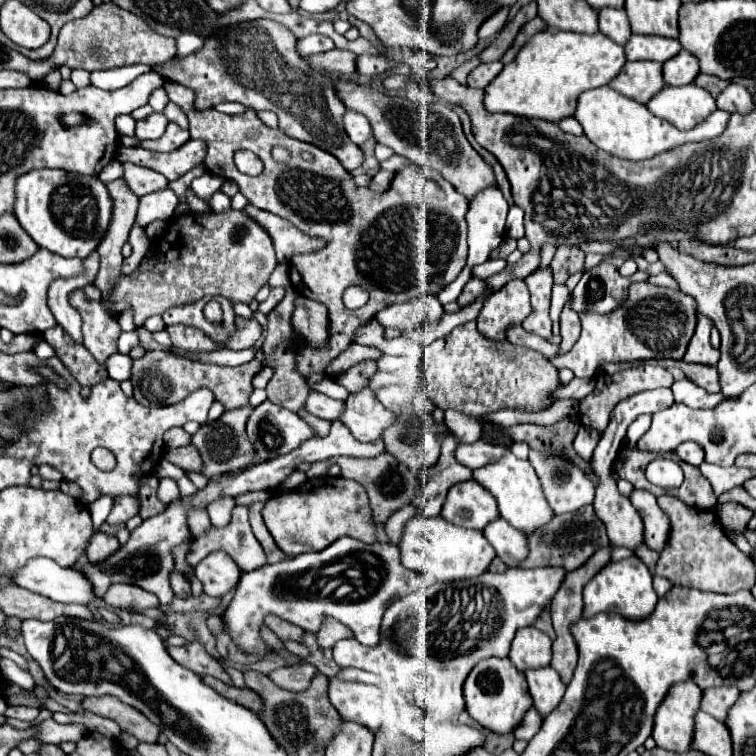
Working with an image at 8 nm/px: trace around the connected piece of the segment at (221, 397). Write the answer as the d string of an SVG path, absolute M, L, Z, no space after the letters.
M153 350L139 360L133 360L133 376L131 376L133 398L143 406L171 406L187 398L197 388L209 388L215 394L215 398L225 406L225 410L233 410L249 404L249 396L253 392L251 380L259 370L261 370L261 362L257 358L243 366L229 368L217 364L203 364L173 352Z

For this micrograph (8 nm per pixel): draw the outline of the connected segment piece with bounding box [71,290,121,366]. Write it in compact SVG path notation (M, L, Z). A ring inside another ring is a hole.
M79 290L71 294L71 304L83 318L83 346L101 366L105 366L105 358L117 352L117 340L121 334L117 318L113 318L101 302L89 302Z

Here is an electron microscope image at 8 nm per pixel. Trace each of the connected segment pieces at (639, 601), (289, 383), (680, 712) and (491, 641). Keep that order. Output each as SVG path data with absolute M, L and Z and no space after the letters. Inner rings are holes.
M633 554L621 562L609 562L605 568L601 568L591 582L585 586L585 608L581 618L593 618L599 612L615 612L627 620L647 620L655 606L657 606L657 594L651 584L651 574L647 566Z
M287 340L277 348L273 372L275 374L265 388L267 400L297 412L305 404L305 398L309 396L311 388L305 378L295 370L295 342Z
M681 682L669 690L655 714L653 738L659 748L687 752L693 744L693 716L699 710L703 690L693 682Z
M543 566L533 570L509 568L505 574L487 572L477 578L435 584L427 590L417 590L409 596L395 600L385 610L381 622L381 642L377 646L361 646L361 642L357 642L355 638L339 640L333 646L333 658L341 668L353 666L377 674L381 678L381 726L399 726L407 736L415 735L415 741L419 744L426 735L436 730L437 726L442 726L443 720L459 724L457 716L465 710L463 682L471 668L483 658L507 658L515 632L533 626L533 622L545 612L545 606L561 588L565 576L567 572L559 566ZM441 588L447 590L445 608L441 614L437 614L437 618L429 618L429 598L435 596Z

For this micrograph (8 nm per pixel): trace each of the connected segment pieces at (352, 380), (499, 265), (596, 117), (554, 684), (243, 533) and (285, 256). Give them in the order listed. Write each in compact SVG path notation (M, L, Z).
M365 360L365 362L359 362L359 364L351 366L347 372L343 372L337 378L337 382L341 386L345 386L349 392L357 392L357 390L363 390L365 386L369 386L375 372L377 372L377 362Z
M493 258L493 260L487 260L487 262L479 264L479 266L475 266L473 268L473 276L481 278L481 280L487 280L487 278L491 278L497 272L501 272L505 266L507 266L506 260L503 260L503 258Z
M603 86L603 88L593 88L593 90L587 90L581 94L581 98L577 102L575 118L581 122L585 136L597 148L601 148L617 158L623 158L623 160L649 160L649 158L655 158L657 154L663 154L665 150L673 150L673 148L681 146L685 142L707 140L707 138L721 134L727 126L729 114L717 110L713 116L709 116L705 122L701 122L693 130L681 132L681 130L673 128L673 124L651 114L647 106L633 102L631 98L625 98L623 94L617 94L609 86Z
M553 668L527 670L525 678L529 684L533 706L545 720L547 714L551 714L557 708L557 704L561 702L563 694L565 694L565 684L561 682L561 678L557 678L557 672Z
M245 506L233 508L233 518L225 528L211 528L207 534L195 538L187 552L187 562L197 566L207 554L217 550L227 552L243 572L267 564L265 552L251 532Z
M245 206L243 212L249 214L249 218L253 218L259 226L265 226L267 234L273 240L279 262L289 264L289 258L293 258L293 254L309 254L321 248L321 238L301 234L301 230L295 230L295 226L291 222L285 222L281 216L263 212L253 206Z

